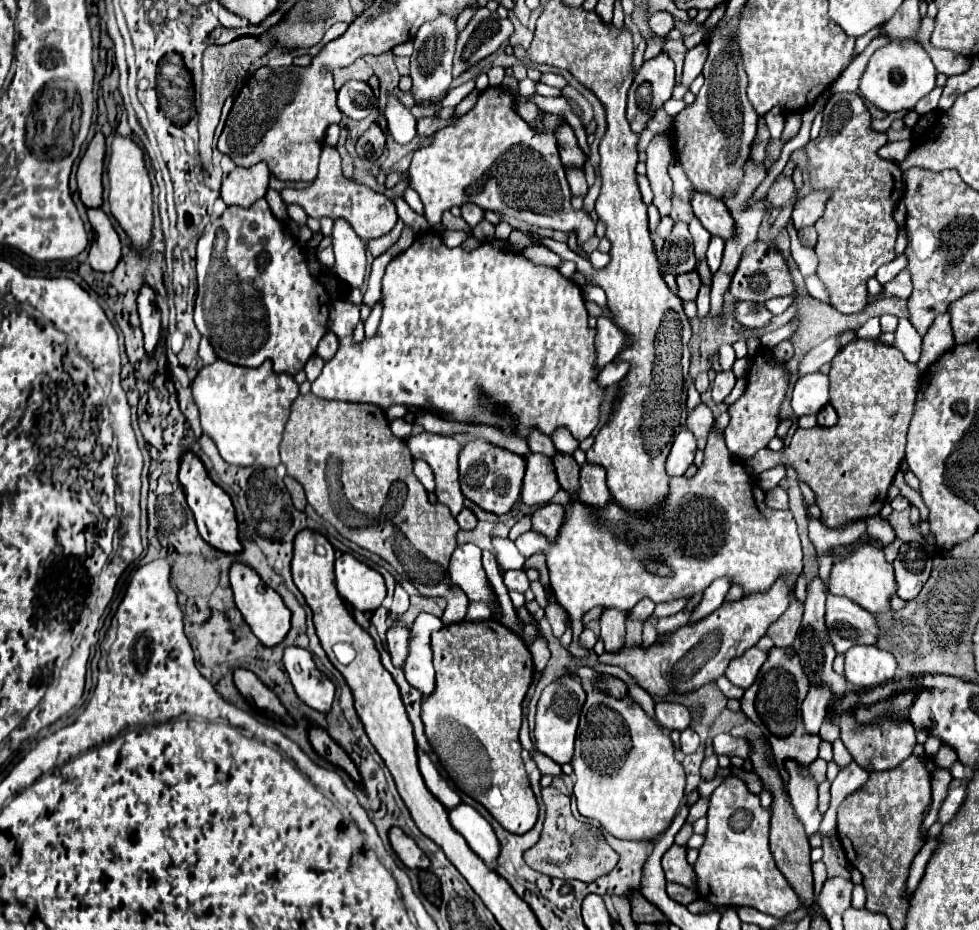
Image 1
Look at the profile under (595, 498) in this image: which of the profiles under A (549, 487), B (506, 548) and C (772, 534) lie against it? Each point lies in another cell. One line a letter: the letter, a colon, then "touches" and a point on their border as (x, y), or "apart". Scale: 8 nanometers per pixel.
A: apart
B: apart
C: touches (592, 505)

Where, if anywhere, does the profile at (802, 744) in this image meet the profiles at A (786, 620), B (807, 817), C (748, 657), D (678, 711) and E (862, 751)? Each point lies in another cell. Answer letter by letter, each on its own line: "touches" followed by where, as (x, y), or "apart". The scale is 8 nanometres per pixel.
A: touches (782, 647)
B: touches (796, 762)
C: touches (758, 671)
D: apart
E: apart

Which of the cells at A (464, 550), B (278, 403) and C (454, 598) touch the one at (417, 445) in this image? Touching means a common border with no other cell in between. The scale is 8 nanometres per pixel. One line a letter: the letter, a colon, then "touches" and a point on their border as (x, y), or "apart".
A: apart
B: apart
C: touches (448, 509)

